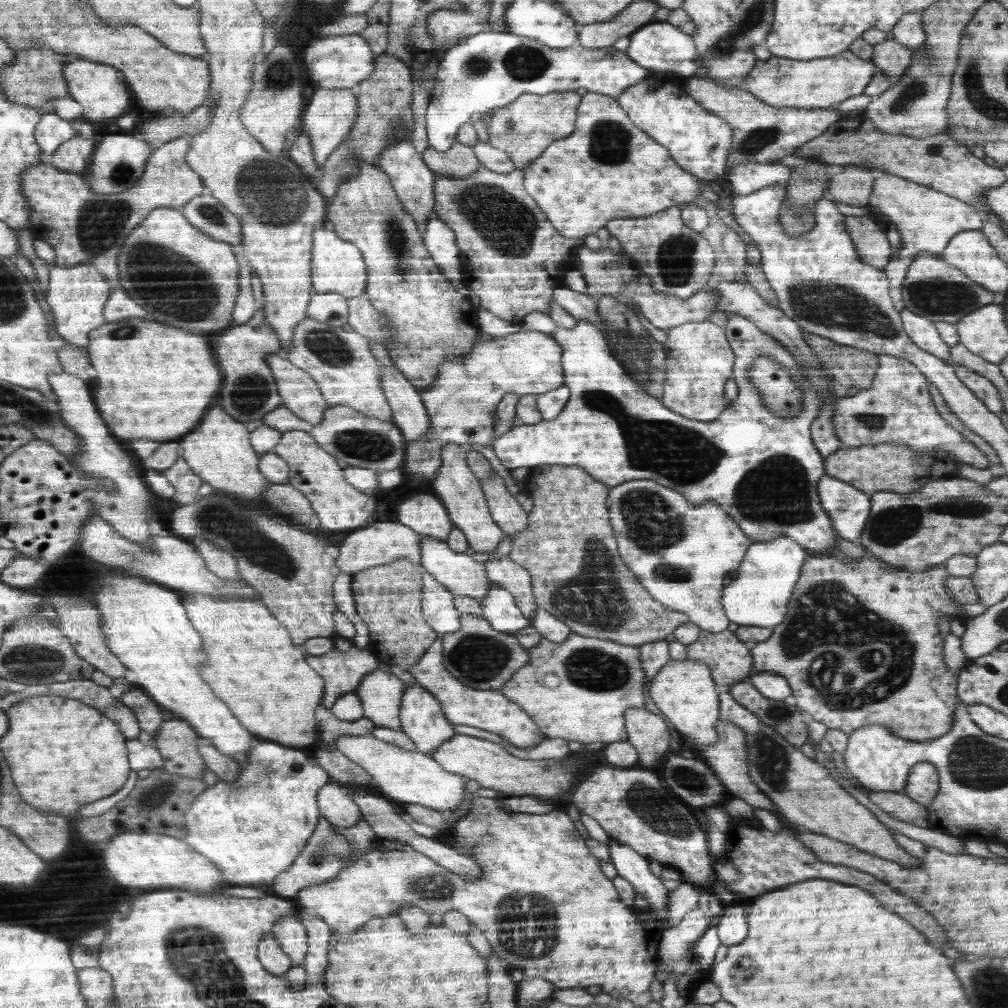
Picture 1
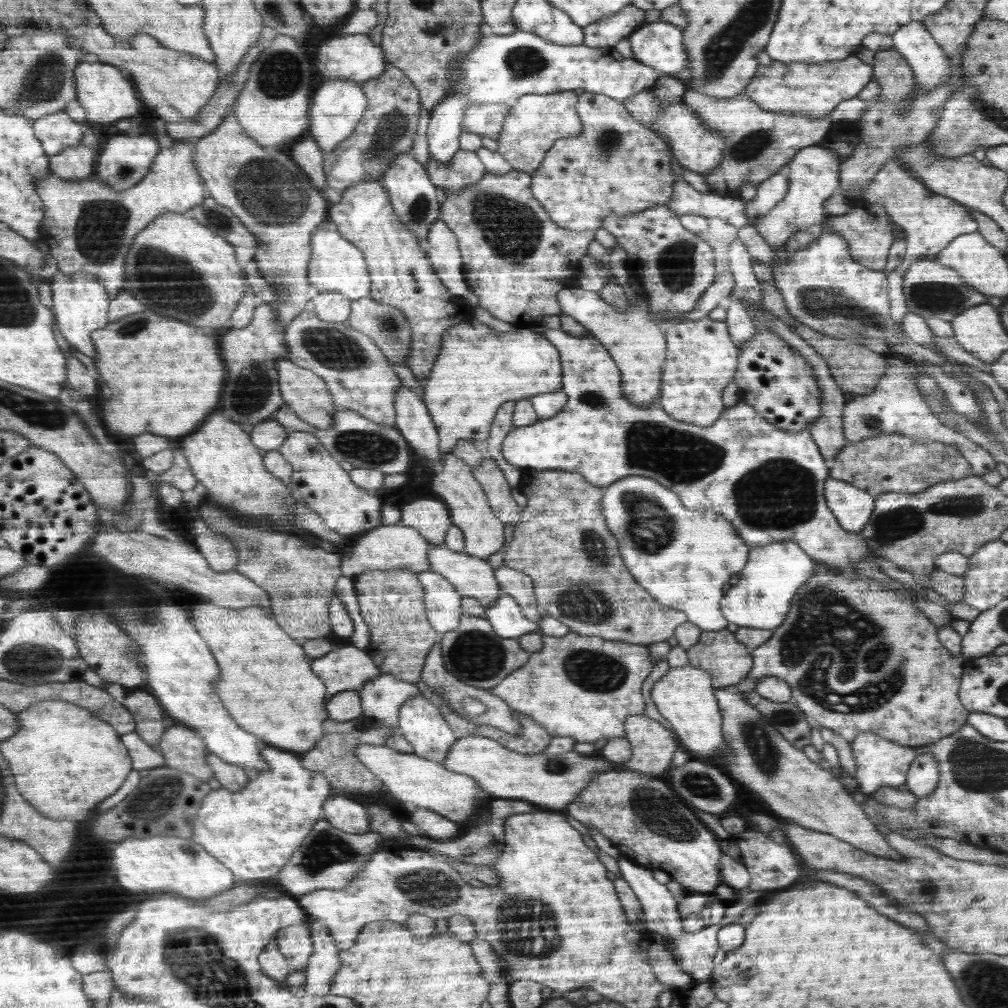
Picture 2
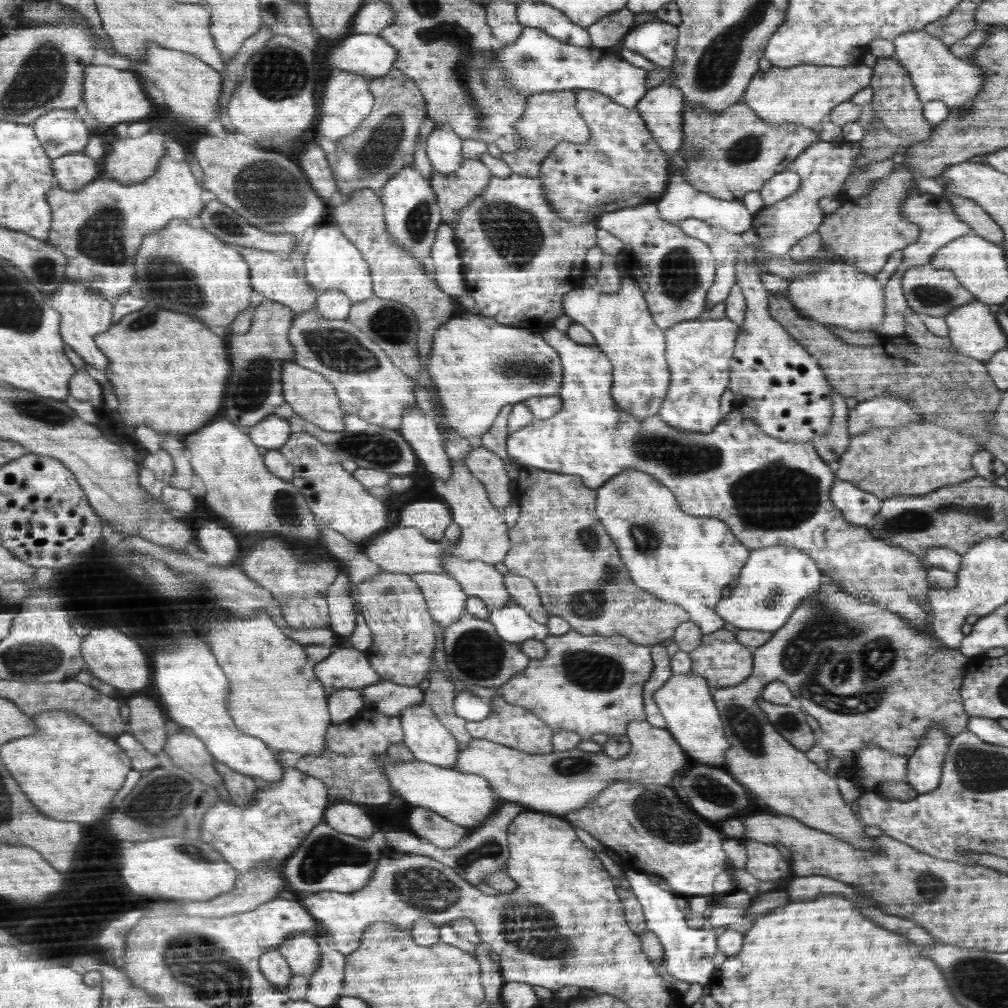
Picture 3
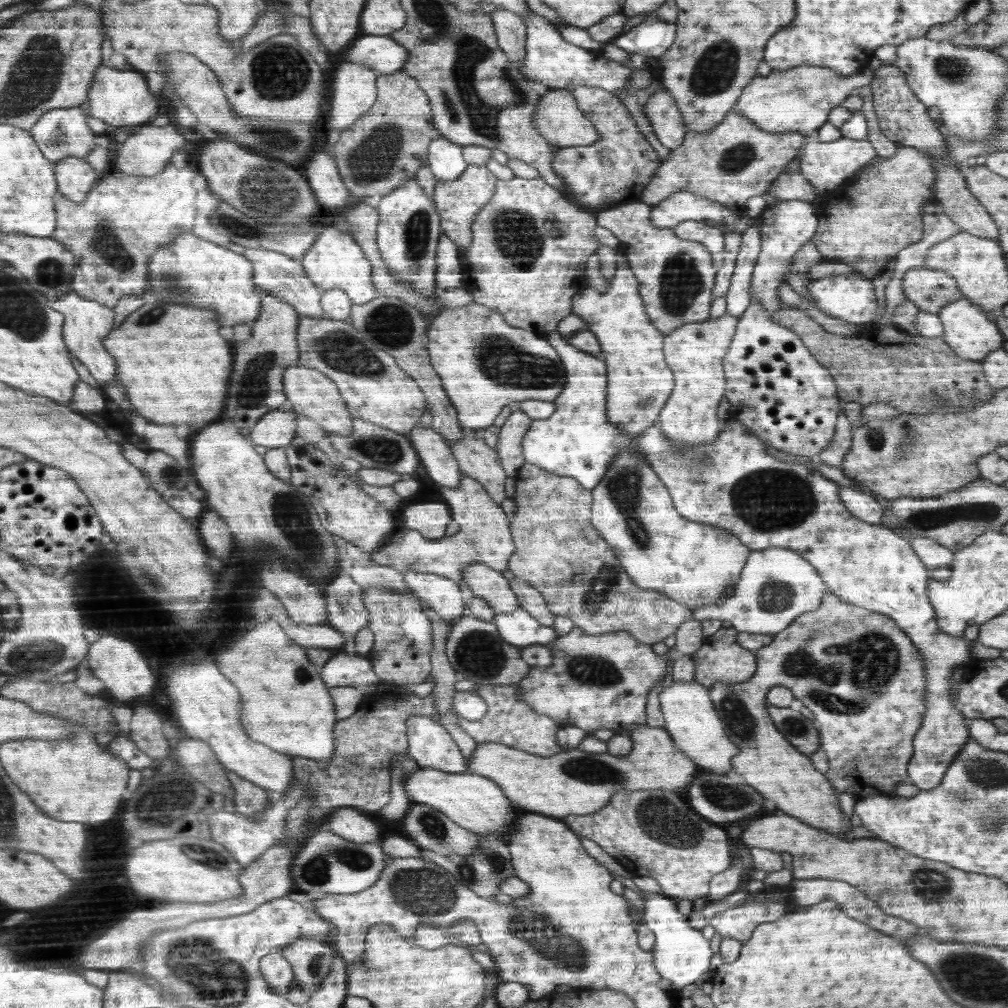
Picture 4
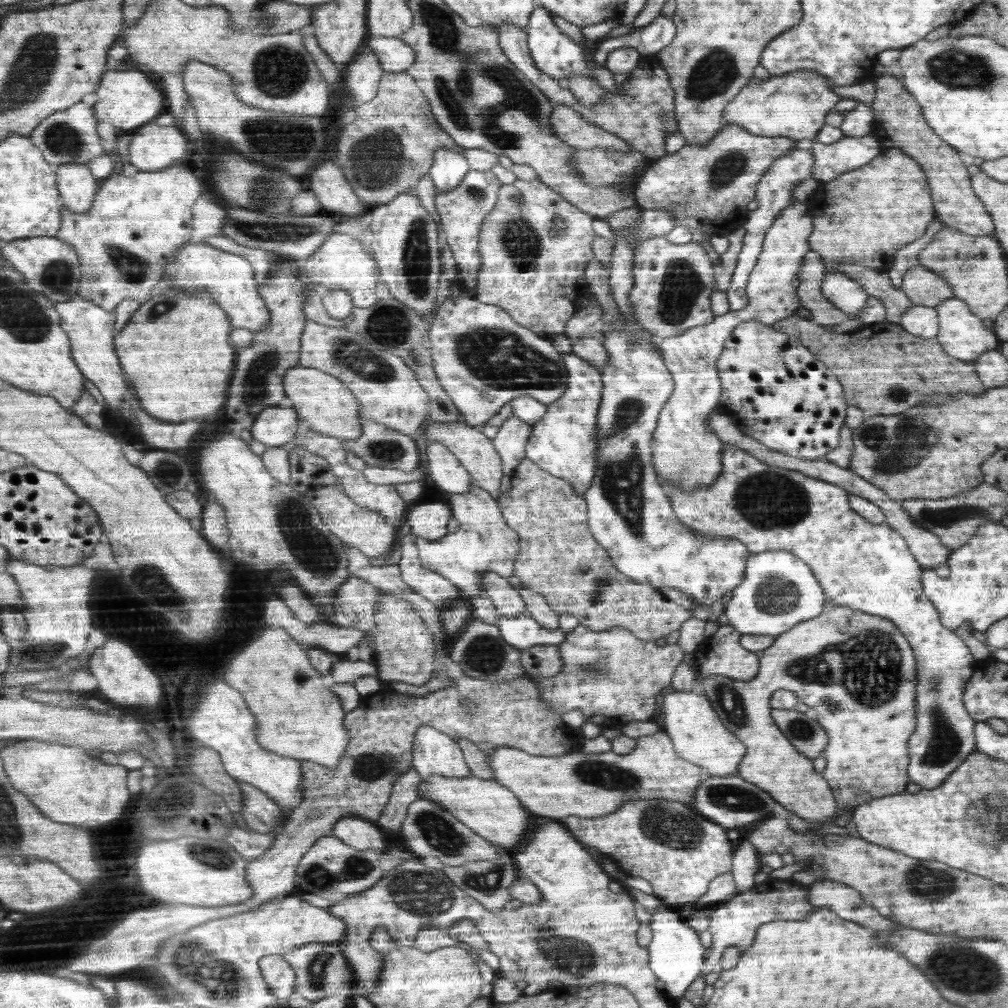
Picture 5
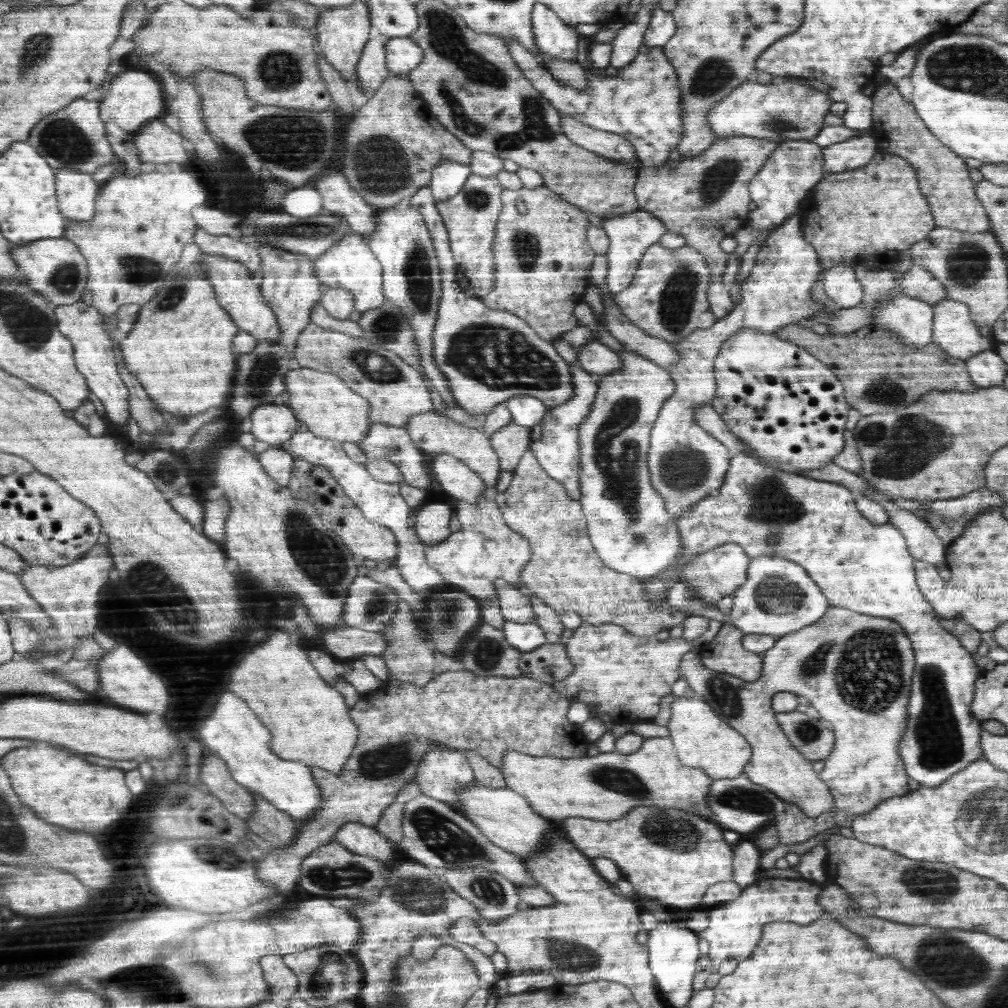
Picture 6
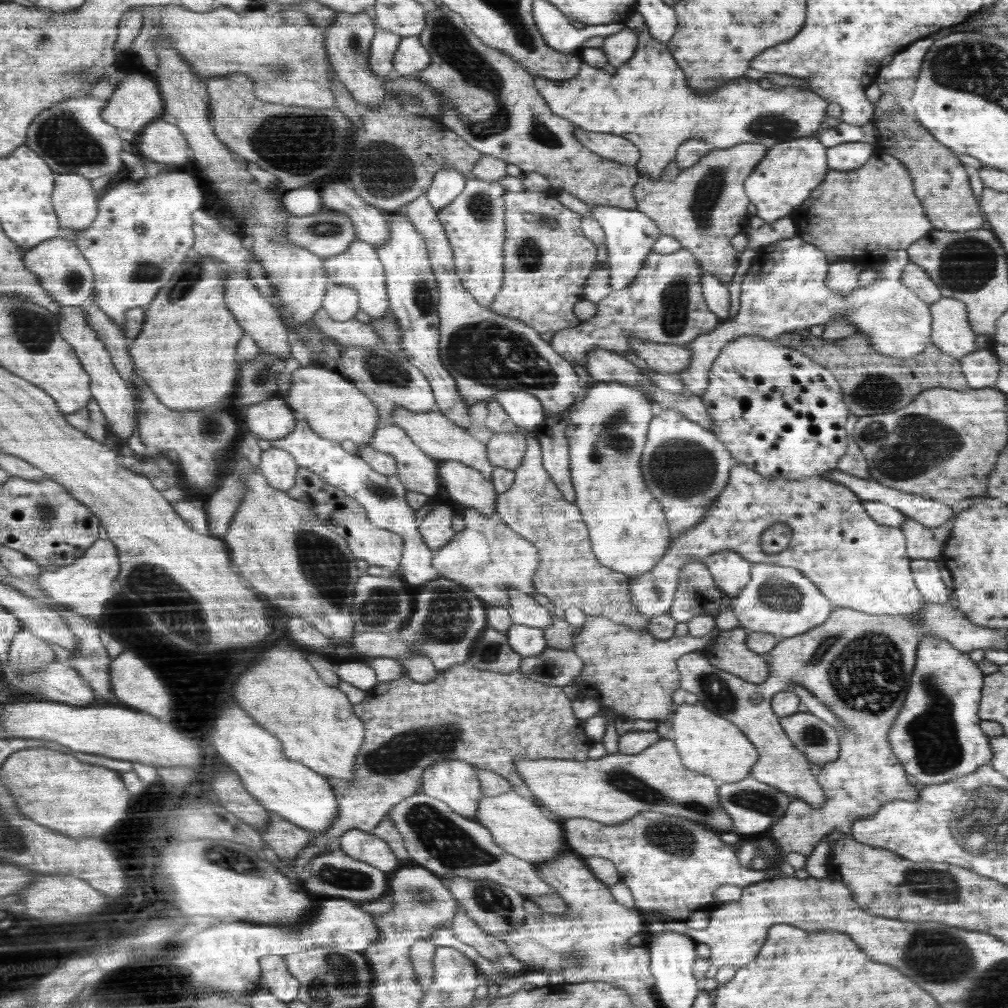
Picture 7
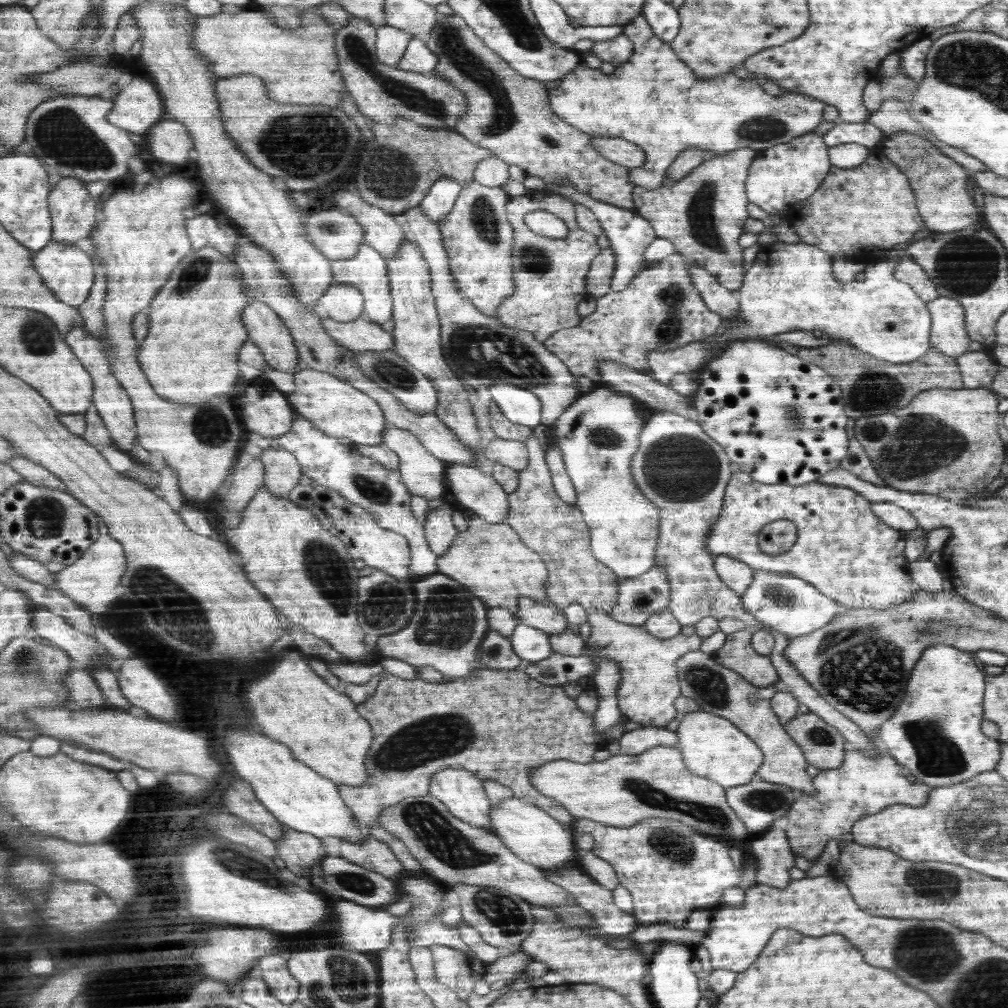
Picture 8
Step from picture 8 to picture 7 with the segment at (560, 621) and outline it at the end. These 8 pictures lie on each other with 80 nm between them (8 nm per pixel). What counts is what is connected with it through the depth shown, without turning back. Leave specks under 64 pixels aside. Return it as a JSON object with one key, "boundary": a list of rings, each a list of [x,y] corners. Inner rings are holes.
{"boundary":[[[508,589],[510,602],[508,612],[514,624],[523,624],[531,627],[545,629],[551,625],[551,613],[539,603],[536,603],[531,595],[524,591]]]}

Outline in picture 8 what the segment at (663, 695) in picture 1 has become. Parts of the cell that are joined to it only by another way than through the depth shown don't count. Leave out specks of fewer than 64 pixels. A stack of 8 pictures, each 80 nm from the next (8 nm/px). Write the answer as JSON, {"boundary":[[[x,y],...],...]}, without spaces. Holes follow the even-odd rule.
{"boundary":[[[702,709],[682,714],[679,721],[676,730],[678,743],[675,747],[683,753],[689,771],[720,783],[726,790],[746,785],[757,777],[756,774],[765,760],[762,748],[734,723]]]}

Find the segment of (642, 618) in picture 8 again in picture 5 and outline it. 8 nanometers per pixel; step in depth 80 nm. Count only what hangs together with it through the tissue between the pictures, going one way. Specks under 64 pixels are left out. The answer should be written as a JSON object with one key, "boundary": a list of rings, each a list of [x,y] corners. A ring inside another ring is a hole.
{"boundary":[[[723,443],[721,450],[720,463],[724,464],[722,473],[709,487],[699,488],[695,491],[687,493],[674,485],[667,487],[670,495],[671,505],[674,507],[676,516],[684,523],[684,526],[689,526],[693,531],[700,533],[710,538],[733,538],[746,544],[747,549],[752,553],[763,553],[764,551],[788,551],[807,562],[815,577],[819,579],[821,587],[827,592],[828,598],[832,603],[840,606],[847,606],[854,610],[861,610],[868,614],[875,614],[888,618],[899,630],[906,636],[908,642],[912,646],[912,651],[915,653],[915,659],[918,663],[918,670],[916,670],[916,727],[914,733],[909,739],[909,755],[911,756],[910,765],[907,773],[910,775],[910,781],[914,782],[921,788],[930,790],[942,785],[952,773],[962,764],[963,760],[976,749],[975,742],[975,728],[976,720],[967,713],[966,704],[964,704],[964,690],[967,689],[968,680],[972,678],[975,673],[974,664],[976,662],[975,656],[971,654],[970,647],[955,633],[955,631],[948,630],[939,618],[939,611],[934,603],[927,597],[923,590],[923,566],[912,554],[910,547],[907,545],[906,539],[894,527],[891,527],[886,522],[884,524],[876,524],[868,522],[868,519],[863,515],[858,514],[851,509],[850,494],[843,487],[836,486],[835,483],[826,482],[824,479],[812,478],[811,476],[802,474],[800,471],[784,470],[778,466],[768,466],[768,463],[760,462],[760,459],[754,458],[748,451],[740,447],[733,447],[727,443]]]}

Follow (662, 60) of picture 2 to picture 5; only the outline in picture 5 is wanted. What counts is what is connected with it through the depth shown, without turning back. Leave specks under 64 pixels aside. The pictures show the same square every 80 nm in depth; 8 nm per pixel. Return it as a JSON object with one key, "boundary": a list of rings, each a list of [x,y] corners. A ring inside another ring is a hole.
{"boundary":[[[660,15],[648,26],[626,33],[625,46],[633,46],[641,55],[657,54],[667,48],[675,38],[676,29],[672,17]]]}

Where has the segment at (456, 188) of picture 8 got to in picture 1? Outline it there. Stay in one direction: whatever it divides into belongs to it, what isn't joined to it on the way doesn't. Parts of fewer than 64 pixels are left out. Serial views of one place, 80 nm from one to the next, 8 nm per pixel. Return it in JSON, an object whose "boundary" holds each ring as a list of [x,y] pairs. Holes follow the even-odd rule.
{"boundary":[[[480,31],[474,36],[468,37],[465,41],[460,41],[457,45],[450,47],[444,54],[443,57],[435,64],[435,89],[429,98],[429,105],[426,109],[425,114],[425,127],[427,130],[427,139],[429,140],[429,146],[444,152],[450,148],[450,145],[456,141],[458,136],[459,128],[465,122],[472,119],[474,115],[480,112],[488,112],[489,110],[494,111],[495,109],[502,108],[511,102],[521,94],[532,93],[532,94],[548,94],[559,91],[576,91],[578,88],[585,88],[587,91],[605,94],[608,96],[613,96],[616,98],[621,92],[628,89],[629,86],[635,85],[637,82],[645,81],[651,76],[651,70],[640,66],[639,63],[634,62],[632,59],[627,57],[624,51],[616,50],[613,45],[600,47],[600,48],[584,48],[580,46],[577,42],[576,44],[569,46],[568,48],[550,48],[549,46],[544,46],[544,43],[536,40],[535,38],[528,38],[527,36],[518,36],[517,34],[512,34],[511,32],[494,32],[494,31]]]}

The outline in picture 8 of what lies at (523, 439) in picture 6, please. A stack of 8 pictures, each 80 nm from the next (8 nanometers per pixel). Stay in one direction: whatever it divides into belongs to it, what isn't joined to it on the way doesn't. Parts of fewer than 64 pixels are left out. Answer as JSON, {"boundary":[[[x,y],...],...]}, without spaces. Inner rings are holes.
{"boundary":[[[497,437],[485,447],[484,456],[495,464],[500,463],[516,471],[530,466],[525,443],[520,441]]]}

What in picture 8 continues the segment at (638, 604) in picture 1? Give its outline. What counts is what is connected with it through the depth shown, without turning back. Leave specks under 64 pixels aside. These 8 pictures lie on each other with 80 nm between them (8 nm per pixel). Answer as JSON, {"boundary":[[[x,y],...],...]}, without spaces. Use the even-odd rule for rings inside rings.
{"boundary":[[[532,432],[530,438],[524,443],[530,458],[530,466],[518,471],[518,488],[507,494],[509,513],[505,516],[505,522],[519,533],[519,537],[532,550],[542,555],[548,570],[546,591],[551,604],[564,609],[572,603],[578,603],[588,611],[600,609],[608,615],[619,600],[620,576],[595,557],[594,551],[591,549],[590,527],[583,518],[582,510],[575,504],[569,505],[564,502],[556,494],[554,478],[545,459],[546,455],[540,449],[540,442],[536,434]]]}

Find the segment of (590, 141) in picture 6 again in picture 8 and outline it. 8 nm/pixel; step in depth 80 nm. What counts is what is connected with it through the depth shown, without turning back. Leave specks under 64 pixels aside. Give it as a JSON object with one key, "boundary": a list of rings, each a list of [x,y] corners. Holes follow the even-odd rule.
{"boundary":[[[592,137],[592,143],[604,158],[622,166],[633,169],[645,161],[645,152],[637,144],[623,138]]]}

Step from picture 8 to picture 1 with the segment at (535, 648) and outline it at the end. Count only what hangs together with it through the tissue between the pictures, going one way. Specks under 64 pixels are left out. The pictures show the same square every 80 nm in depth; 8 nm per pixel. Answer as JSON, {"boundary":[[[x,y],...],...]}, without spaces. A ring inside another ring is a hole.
{"boundary":[[[492,583],[487,596],[481,598],[481,617],[500,632],[515,634],[516,631],[531,625],[530,618],[524,616],[516,606],[514,596],[508,589]]]}

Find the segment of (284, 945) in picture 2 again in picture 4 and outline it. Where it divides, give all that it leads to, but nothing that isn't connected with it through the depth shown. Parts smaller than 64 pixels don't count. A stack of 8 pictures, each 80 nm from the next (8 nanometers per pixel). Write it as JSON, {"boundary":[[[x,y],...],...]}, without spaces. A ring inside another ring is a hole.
{"boundary":[[[304,939],[289,945],[281,953],[294,970],[295,982],[309,994],[319,992],[322,982],[330,976],[338,952],[330,942]]]}

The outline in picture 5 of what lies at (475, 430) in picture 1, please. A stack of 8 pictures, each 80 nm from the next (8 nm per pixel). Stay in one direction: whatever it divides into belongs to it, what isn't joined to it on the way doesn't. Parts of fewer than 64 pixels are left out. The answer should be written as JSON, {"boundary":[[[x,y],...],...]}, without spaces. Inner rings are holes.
{"boundary":[[[450,281],[445,283],[443,287],[440,307],[435,312],[433,322],[429,326],[429,339],[431,342],[429,347],[435,375],[438,377],[442,388],[446,391],[446,394],[451,398],[455,407],[459,410],[461,421],[465,422],[467,425],[478,428],[480,425],[487,424],[492,417],[499,413],[499,410],[502,409],[504,405],[514,401],[515,398],[518,397],[532,397],[540,402],[548,404],[549,406],[551,402],[558,401],[567,390],[569,374],[566,364],[563,362],[563,355],[552,345],[552,340],[544,338],[544,336],[537,335],[534,331],[530,331],[527,327],[518,325],[516,320],[512,319],[511,316],[508,315],[508,312],[506,310],[502,310],[499,306],[484,304],[474,296],[469,296],[465,293],[463,293],[462,297],[451,299],[446,290],[449,290],[452,284],[454,284],[454,282]]]}

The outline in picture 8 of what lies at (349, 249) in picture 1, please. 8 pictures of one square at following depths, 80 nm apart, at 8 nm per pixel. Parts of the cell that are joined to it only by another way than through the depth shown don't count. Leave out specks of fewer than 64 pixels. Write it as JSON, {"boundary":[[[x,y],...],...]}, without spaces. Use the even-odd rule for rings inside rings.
{"boundary":[[[365,243],[362,244],[358,248],[356,256],[336,260],[333,263],[333,269],[336,282],[352,284],[359,288],[363,296],[363,312],[366,319],[381,325],[395,316],[388,262],[374,247],[367,246]]]}

